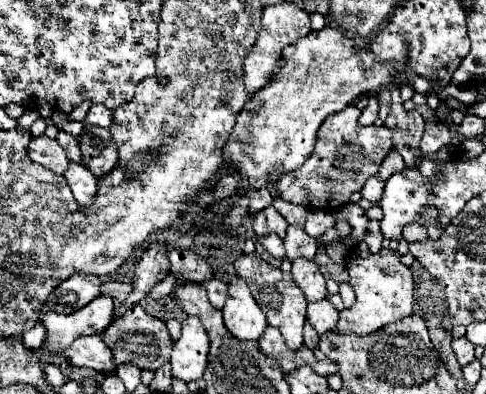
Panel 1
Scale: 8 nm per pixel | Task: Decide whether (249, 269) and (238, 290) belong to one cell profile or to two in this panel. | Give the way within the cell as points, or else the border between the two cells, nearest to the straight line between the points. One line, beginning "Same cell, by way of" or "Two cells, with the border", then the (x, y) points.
Two cells, with the border (237, 277), (245, 279), (253, 298), (255, 298), (261, 310), (267, 316), (270, 325)

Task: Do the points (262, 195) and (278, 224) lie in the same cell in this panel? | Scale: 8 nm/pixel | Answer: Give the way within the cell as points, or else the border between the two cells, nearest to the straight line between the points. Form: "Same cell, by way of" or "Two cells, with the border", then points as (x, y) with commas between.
Two cells, with the border (254, 215), (257, 212), (260, 212), (263, 208), (267, 208), (267, 206), (272, 205)

